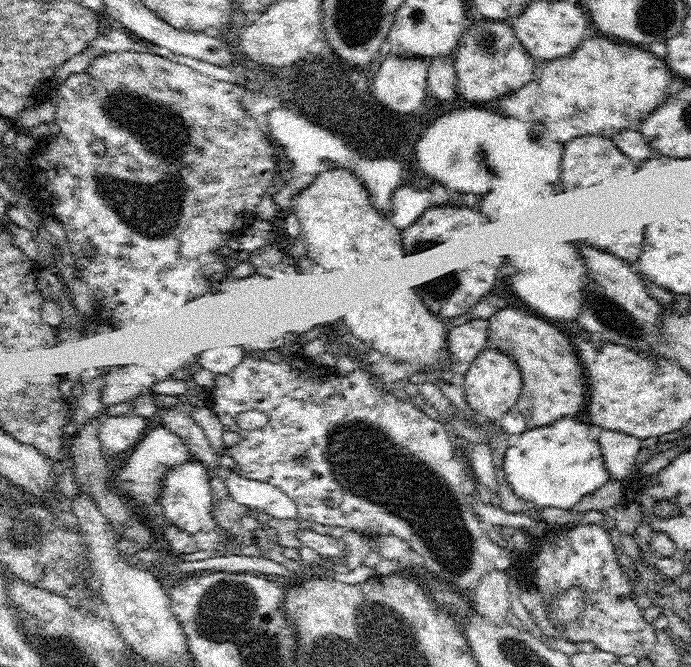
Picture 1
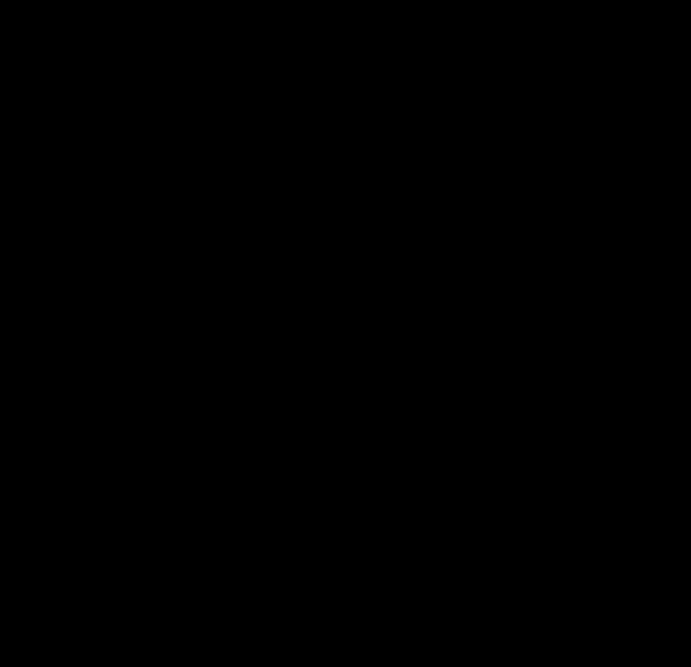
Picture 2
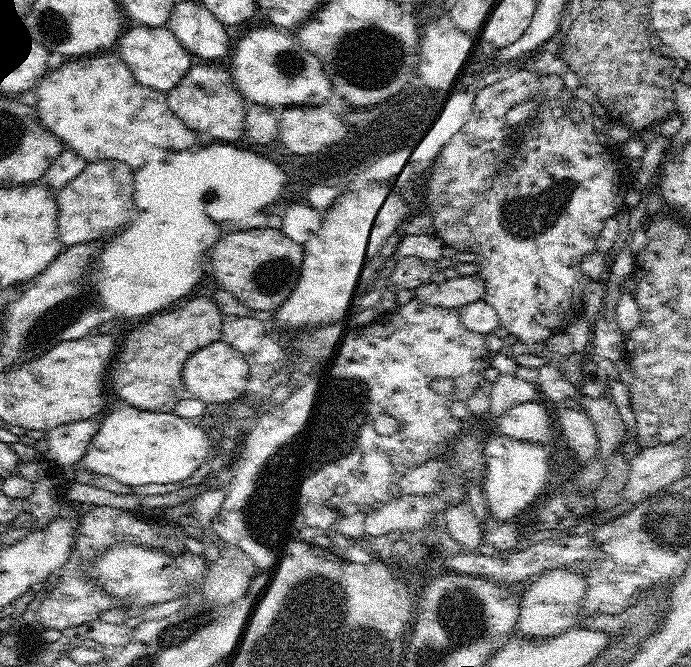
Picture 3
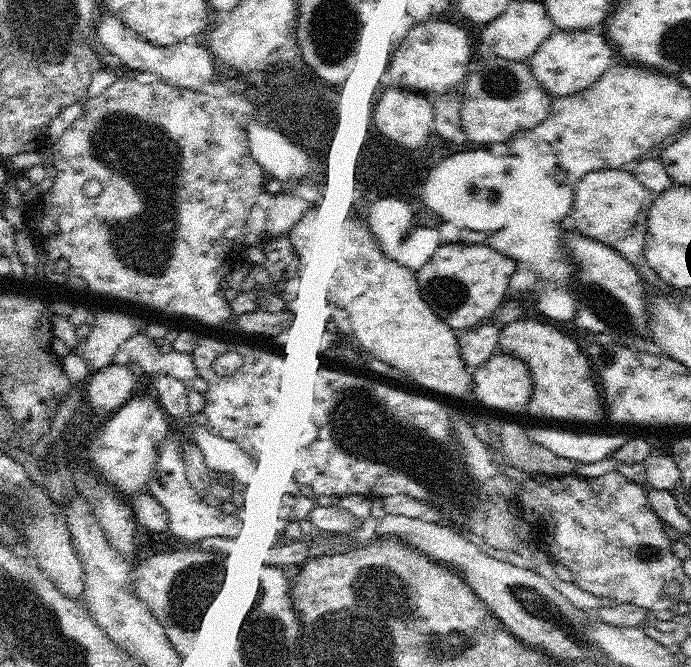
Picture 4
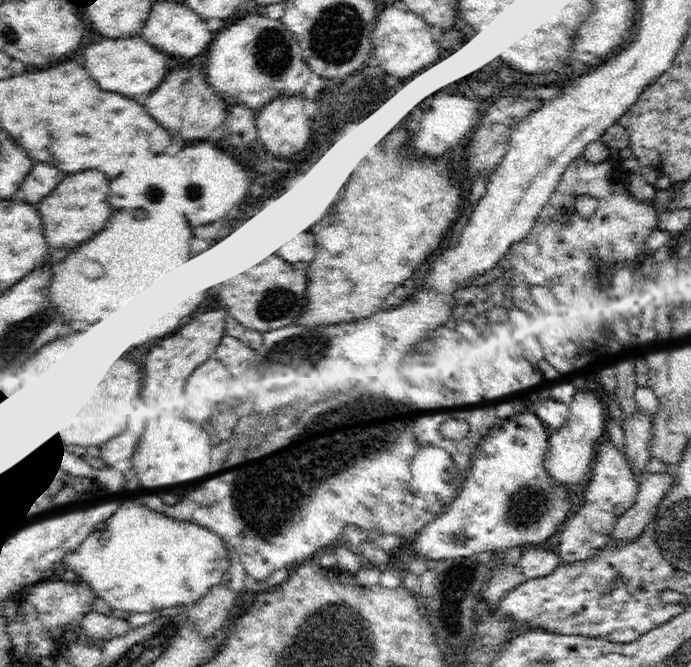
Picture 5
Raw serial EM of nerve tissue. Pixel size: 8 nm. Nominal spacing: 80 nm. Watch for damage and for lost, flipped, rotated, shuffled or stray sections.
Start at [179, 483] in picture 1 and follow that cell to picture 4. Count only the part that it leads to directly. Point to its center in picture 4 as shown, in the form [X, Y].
[190, 519]

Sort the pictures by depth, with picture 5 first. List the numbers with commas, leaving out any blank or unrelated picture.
5, 3, 1, 4

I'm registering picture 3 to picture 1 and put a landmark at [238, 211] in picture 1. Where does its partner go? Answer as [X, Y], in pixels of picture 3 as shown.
[444, 222]

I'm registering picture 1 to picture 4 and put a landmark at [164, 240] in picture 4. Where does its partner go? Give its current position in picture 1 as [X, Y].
[175, 207]

